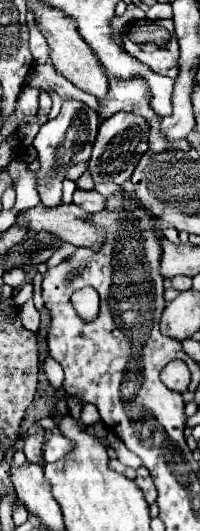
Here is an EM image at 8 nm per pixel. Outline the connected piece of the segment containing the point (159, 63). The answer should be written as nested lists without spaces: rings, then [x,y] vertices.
[[[163,19],[157,20],[154,23],[165,27],[171,33],[171,41],[169,41],[167,47],[157,47],[155,43],[137,45],[131,39],[127,39],[127,35],[123,35],[125,51],[129,55],[133,55],[135,59],[139,59],[141,63],[149,65],[151,71],[175,79],[177,71],[179,71],[179,47],[177,47],[177,39],[175,39],[173,20]]]

